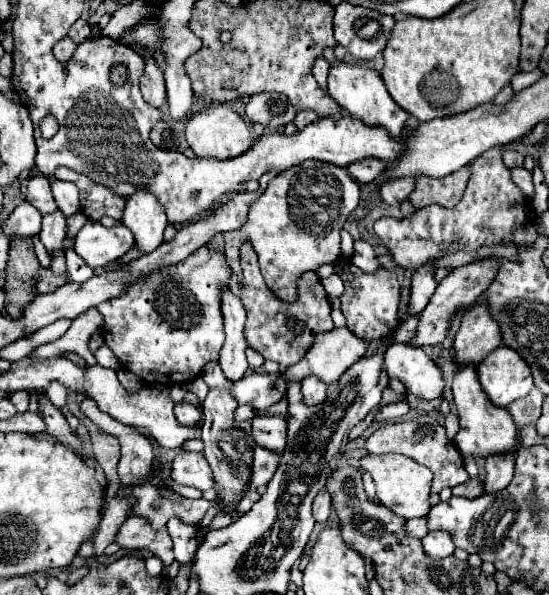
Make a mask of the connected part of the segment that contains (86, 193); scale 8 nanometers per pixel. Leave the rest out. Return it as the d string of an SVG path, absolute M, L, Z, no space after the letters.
M58 168L56 170L56 178L58 180L68 180L74 182L80 190L80 204L82 204L82 214L90 220L100 220L102 216L110 216L114 220L122 220L122 212L124 212L124 204L126 200L122 196L118 196L116 192L110 192L108 188L104 188L102 184L96 184L94 180L90 180L84 174L72 172L70 168Z

